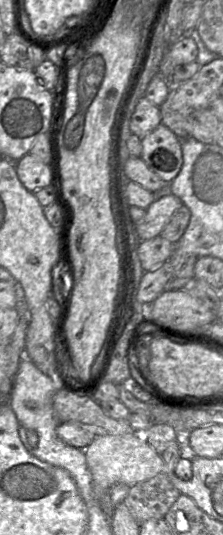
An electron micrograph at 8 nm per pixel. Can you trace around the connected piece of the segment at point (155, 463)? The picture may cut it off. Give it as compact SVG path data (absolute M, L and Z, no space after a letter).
M142 434L97 436L84 452L100 506L102 496L115 484L132 487L155 477L164 469L162 458L145 441Z

